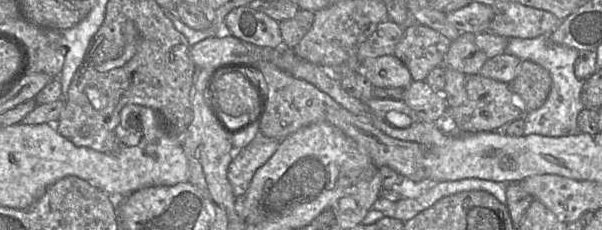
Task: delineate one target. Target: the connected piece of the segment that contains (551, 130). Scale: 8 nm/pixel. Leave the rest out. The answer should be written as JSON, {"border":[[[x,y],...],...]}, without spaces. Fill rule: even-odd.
{"border":[[[548,35],[536,38],[508,38],[505,53],[518,57],[521,61],[530,60],[547,69],[552,77],[552,87],[546,102],[538,109],[527,112],[523,119],[525,122],[524,135],[543,135],[548,137],[563,137],[579,132],[577,125],[578,114],[584,108],[581,101],[583,81],[574,74],[574,63],[579,51],[553,43]]]}

